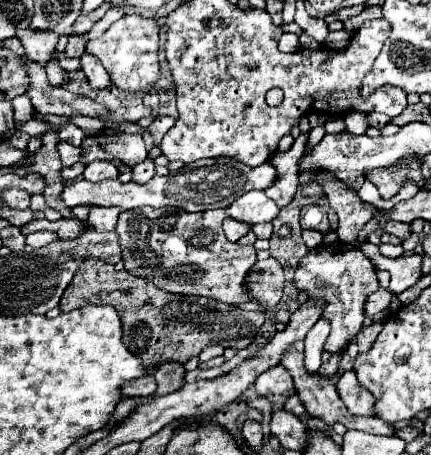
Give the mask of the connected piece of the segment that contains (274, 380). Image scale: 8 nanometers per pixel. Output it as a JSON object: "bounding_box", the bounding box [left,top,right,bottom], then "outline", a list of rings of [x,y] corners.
{"bounding_box":[255,366,295,404],"outline":[[[275,366],[275,368],[267,370],[267,372],[263,372],[255,380],[255,390],[257,390],[259,396],[267,398],[273,404],[285,400],[287,396],[291,396],[295,392],[293,378],[283,366]]]}

